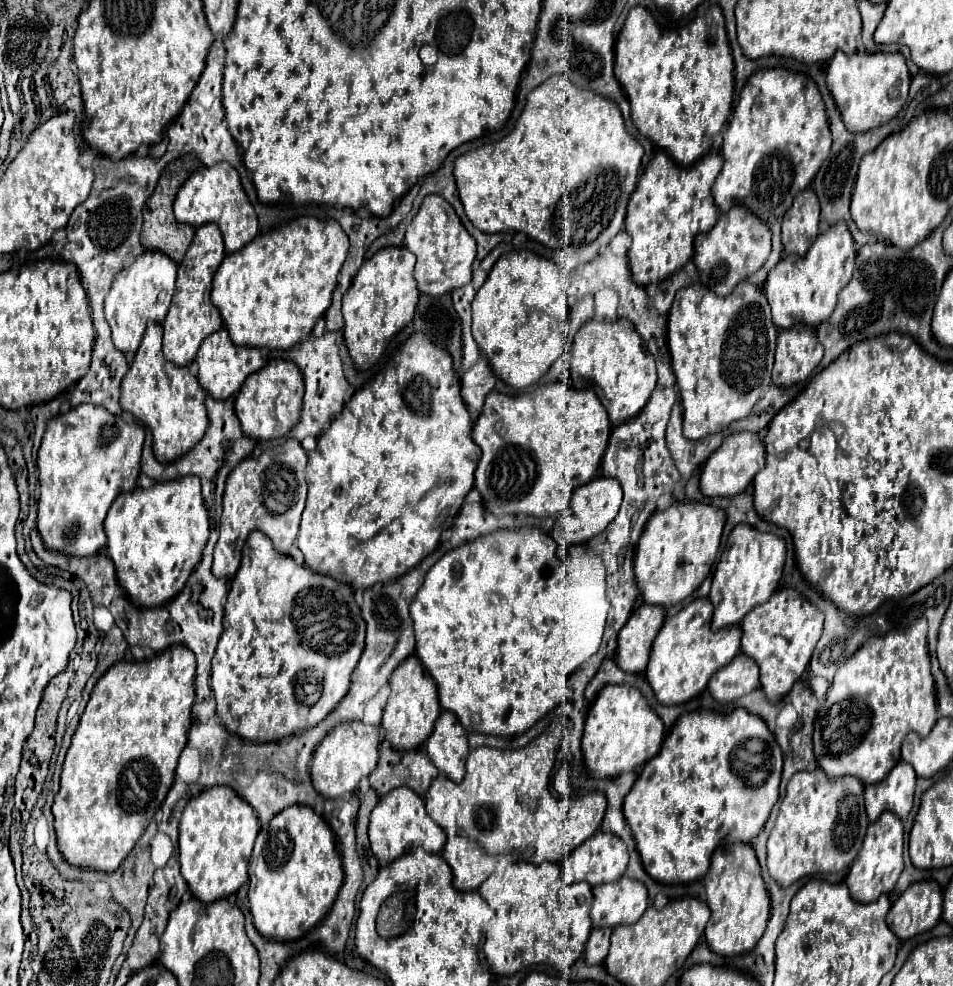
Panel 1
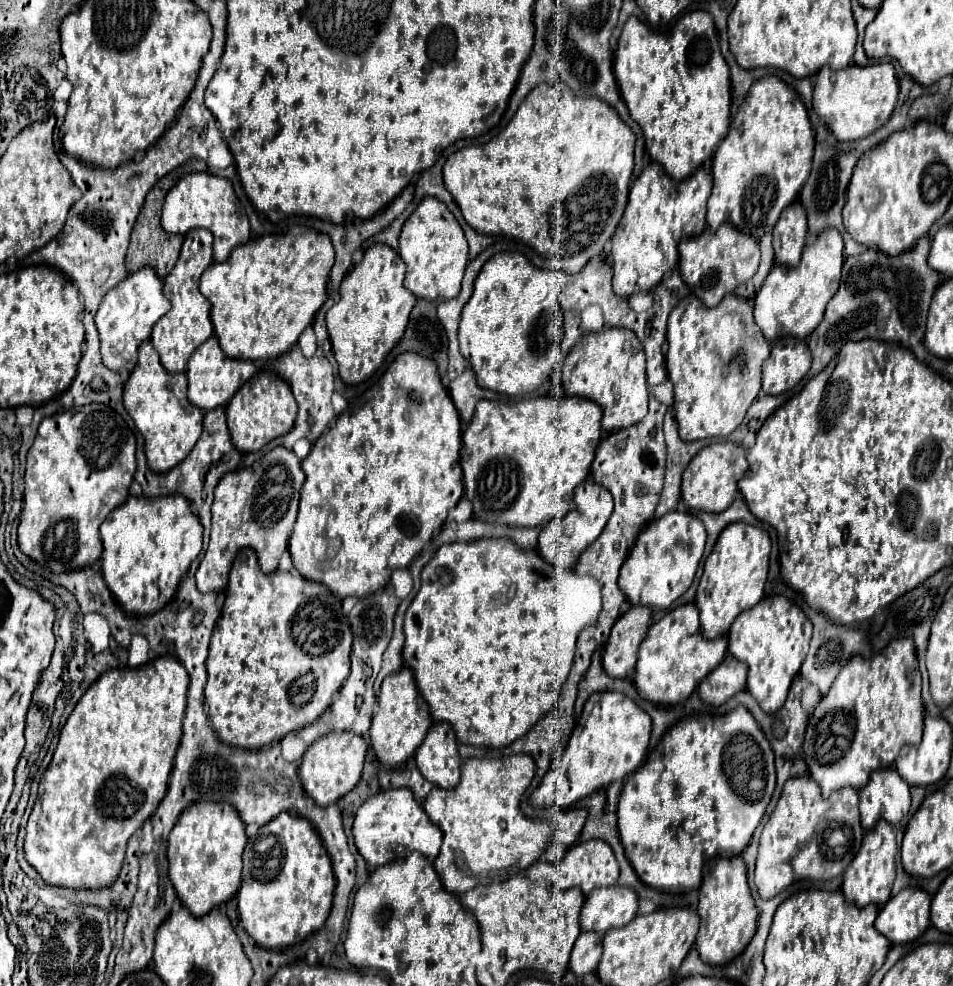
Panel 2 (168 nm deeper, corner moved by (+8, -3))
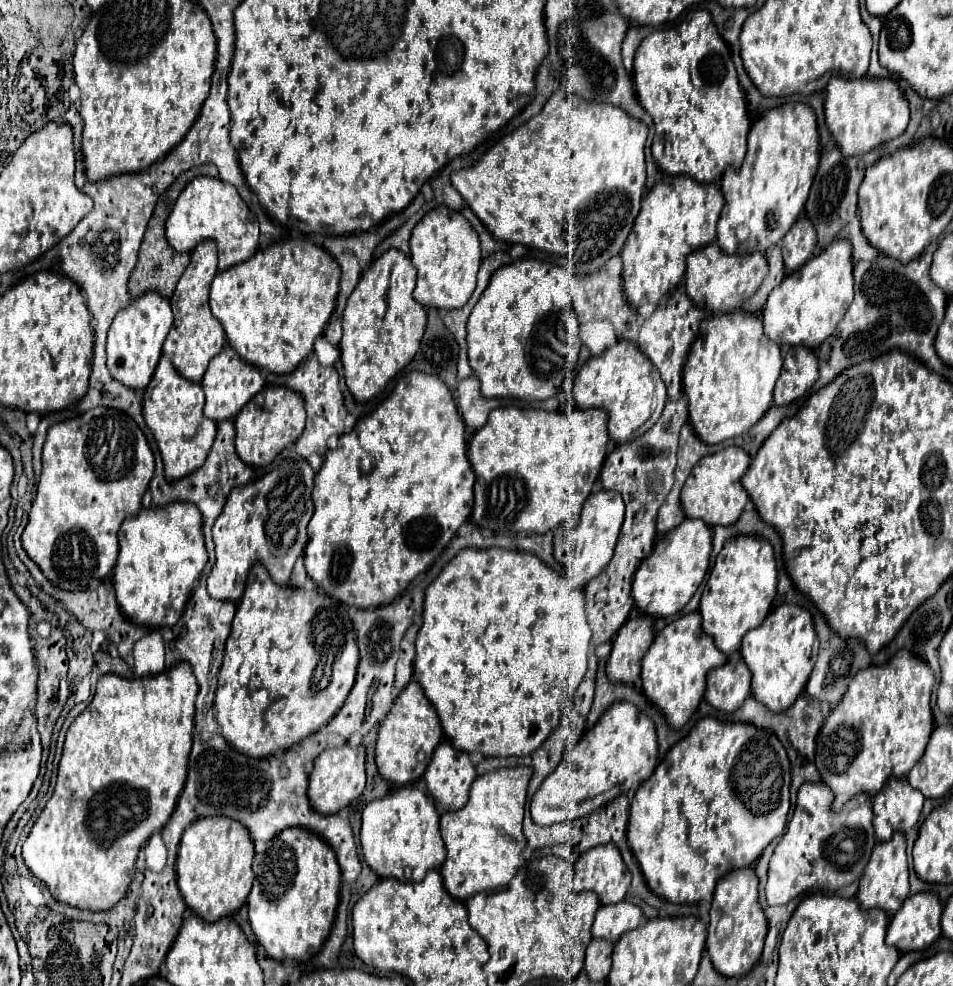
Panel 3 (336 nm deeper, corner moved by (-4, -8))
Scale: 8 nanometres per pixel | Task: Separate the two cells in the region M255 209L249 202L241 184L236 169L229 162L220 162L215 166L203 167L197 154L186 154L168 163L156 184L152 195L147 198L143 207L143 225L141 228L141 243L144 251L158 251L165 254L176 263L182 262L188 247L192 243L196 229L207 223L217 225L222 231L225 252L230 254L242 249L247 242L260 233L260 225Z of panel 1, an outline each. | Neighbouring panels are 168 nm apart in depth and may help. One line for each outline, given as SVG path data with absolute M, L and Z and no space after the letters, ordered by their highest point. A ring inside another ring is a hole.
M186 154L178 157L177 160L168 163L156 184L152 195L147 198L143 207L143 225L141 228L141 243L144 251L158 251L165 254L176 263L182 262L188 247L192 243L197 228L188 224L181 224L176 221L173 212L173 203L176 193L180 190L185 180L200 167L197 154Z
M226 161L210 167L200 165L176 193L173 212L178 223L194 228L207 223L217 225L222 231L225 252L228 254L242 249L260 233L257 213L243 190L238 172Z

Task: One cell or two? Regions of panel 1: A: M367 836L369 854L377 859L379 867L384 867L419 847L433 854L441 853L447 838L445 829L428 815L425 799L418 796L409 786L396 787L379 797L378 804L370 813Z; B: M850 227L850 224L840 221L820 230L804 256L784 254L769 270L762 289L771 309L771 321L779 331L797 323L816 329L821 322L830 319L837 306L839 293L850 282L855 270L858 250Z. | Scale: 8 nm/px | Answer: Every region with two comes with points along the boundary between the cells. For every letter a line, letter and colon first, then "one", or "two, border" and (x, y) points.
A: one
B: one

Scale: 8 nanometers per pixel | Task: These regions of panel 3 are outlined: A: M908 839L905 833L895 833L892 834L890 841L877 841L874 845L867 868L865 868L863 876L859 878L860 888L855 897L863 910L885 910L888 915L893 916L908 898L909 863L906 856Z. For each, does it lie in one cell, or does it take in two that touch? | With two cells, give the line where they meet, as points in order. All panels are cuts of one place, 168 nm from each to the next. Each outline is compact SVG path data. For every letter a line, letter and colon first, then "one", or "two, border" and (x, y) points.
A: one

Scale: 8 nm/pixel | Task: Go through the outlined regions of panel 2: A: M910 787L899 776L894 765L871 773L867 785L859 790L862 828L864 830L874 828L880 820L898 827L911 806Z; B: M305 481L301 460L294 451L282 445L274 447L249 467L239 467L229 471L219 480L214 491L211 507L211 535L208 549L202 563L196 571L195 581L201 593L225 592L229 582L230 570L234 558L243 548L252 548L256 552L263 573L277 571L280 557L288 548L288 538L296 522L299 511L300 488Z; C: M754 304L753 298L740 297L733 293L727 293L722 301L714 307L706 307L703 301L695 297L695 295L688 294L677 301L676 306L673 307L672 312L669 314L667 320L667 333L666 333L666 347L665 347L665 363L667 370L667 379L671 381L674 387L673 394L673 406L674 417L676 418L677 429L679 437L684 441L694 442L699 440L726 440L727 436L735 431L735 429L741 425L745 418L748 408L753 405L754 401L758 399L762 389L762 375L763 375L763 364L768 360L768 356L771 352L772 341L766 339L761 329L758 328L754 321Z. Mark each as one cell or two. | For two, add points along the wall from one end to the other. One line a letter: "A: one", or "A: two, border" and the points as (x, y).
A: one
B: one
C: one

